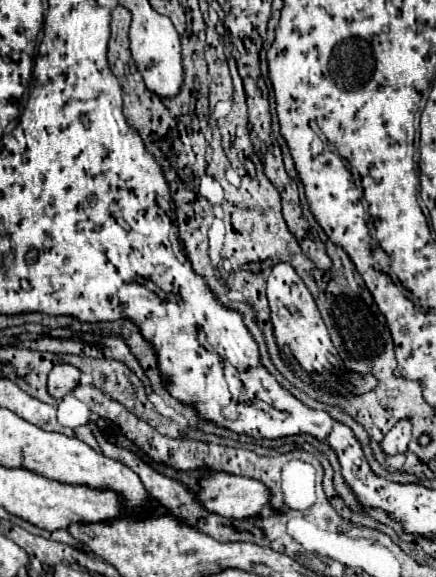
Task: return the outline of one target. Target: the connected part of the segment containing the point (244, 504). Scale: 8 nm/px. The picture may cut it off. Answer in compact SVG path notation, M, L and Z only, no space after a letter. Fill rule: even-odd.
M208 473L200 479L196 501L210 513L226 519L256 517L270 501L266 485L256 479L230 473Z

